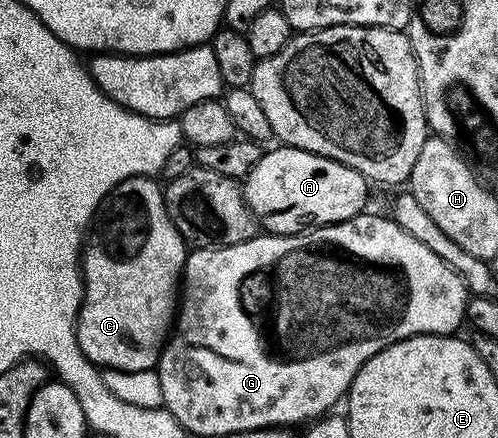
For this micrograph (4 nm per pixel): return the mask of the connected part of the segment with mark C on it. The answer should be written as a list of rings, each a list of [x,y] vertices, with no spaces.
[[[134,177],[118,183],[109,196],[103,200],[97,209],[95,216],[97,231],[101,235],[90,234],[84,240],[81,253],[81,277],[83,280],[83,294],[81,296],[81,311],[77,315],[77,340],[79,349],[89,359],[89,362],[101,369],[111,371],[151,371],[161,361],[161,353],[165,349],[166,342],[171,334],[171,328],[175,323],[175,316],[179,306],[179,284],[183,279],[185,269],[185,256],[187,244],[185,238],[175,229],[175,225],[169,220],[167,205],[165,204],[165,192],[162,184],[153,177]]]

